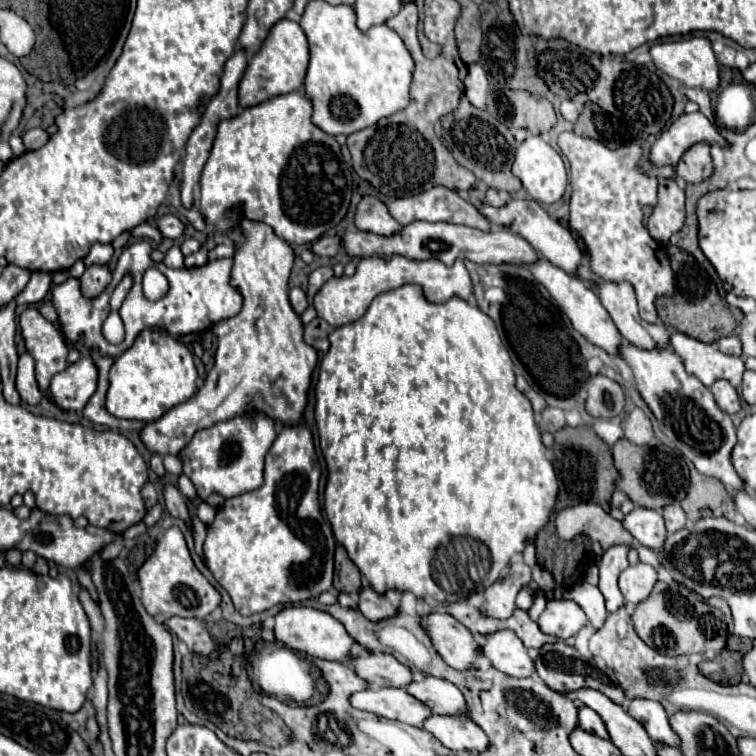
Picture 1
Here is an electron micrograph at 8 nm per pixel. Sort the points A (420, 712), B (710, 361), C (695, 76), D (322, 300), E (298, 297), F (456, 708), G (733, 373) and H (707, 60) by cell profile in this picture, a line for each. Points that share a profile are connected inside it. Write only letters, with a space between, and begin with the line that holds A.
A
B G
C H
D
E
F

